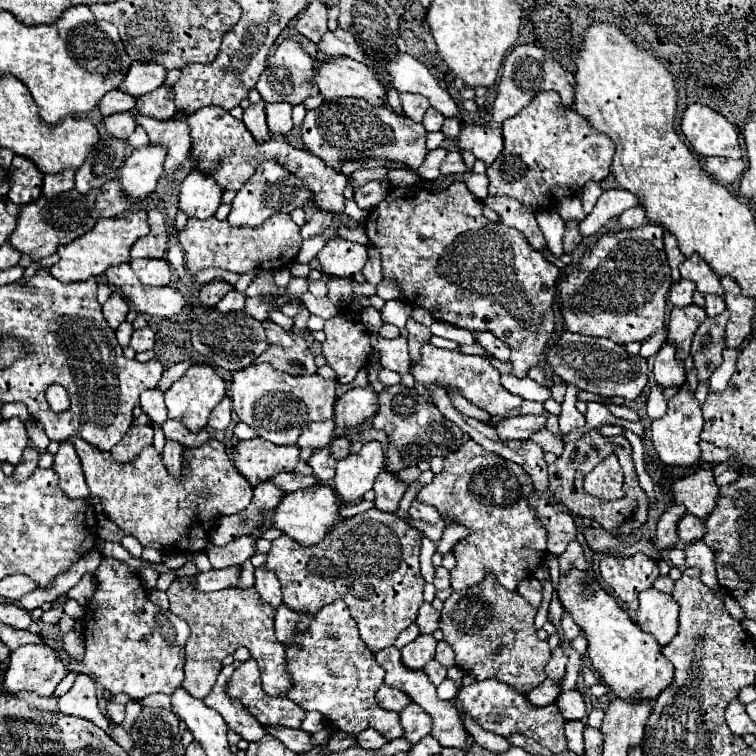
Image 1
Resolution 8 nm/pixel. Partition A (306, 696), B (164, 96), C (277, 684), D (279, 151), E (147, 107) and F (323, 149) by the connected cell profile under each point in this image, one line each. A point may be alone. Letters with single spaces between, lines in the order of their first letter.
A
B E
C
D
F

